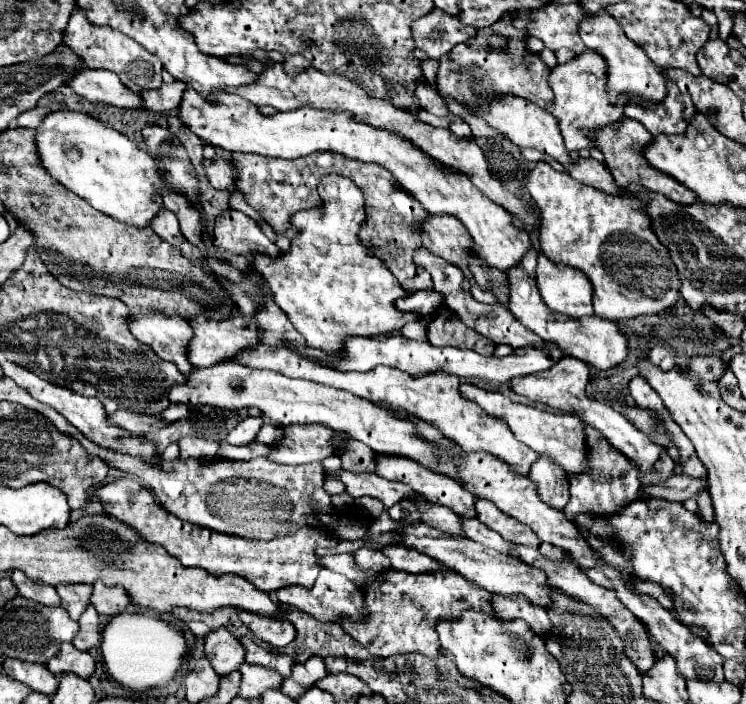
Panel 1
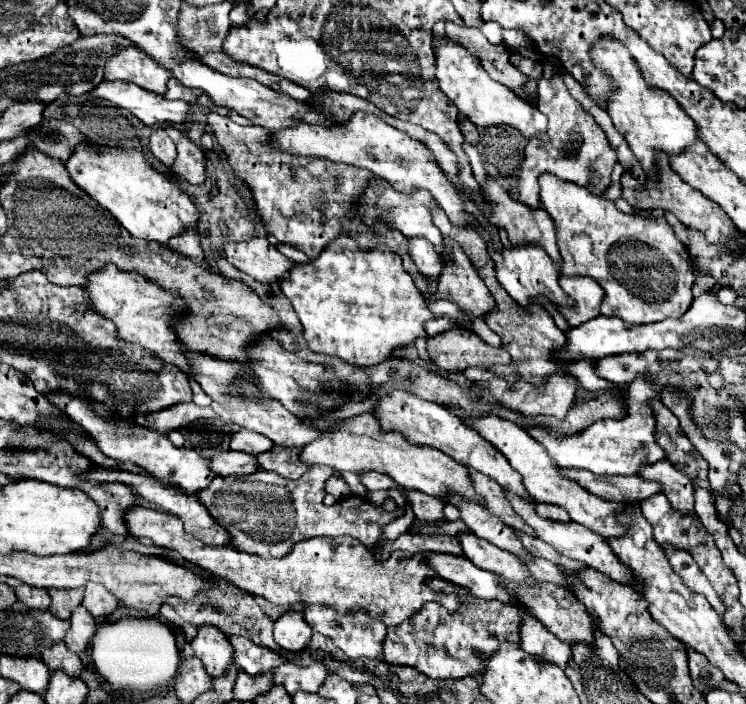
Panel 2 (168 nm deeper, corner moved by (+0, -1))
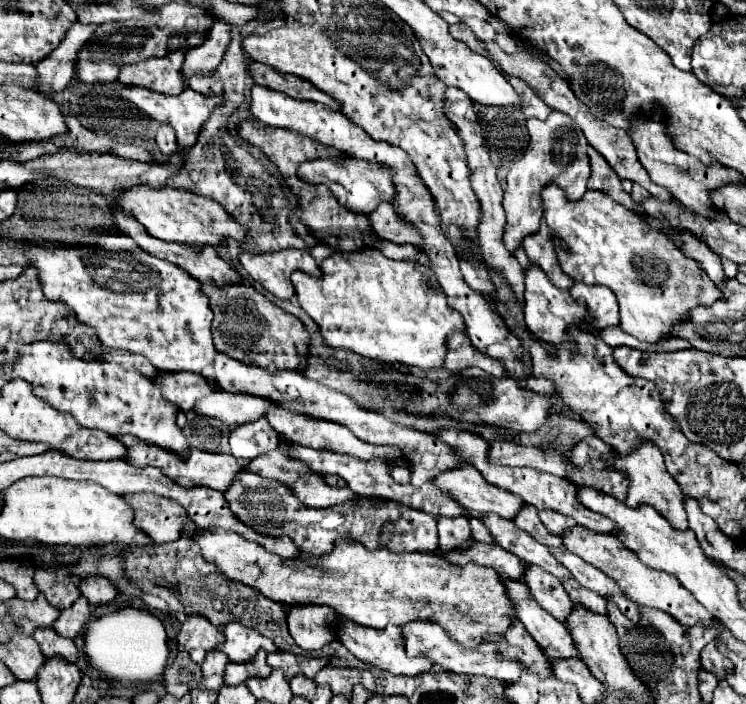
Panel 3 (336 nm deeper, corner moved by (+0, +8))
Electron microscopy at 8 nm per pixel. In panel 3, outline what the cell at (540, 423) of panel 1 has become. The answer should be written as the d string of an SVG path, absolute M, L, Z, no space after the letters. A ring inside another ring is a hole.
M640 444L640 448L636 448L636 452L632 452L632 456L616 456L612 460L614 460L614 466L618 466L618 470L622 470L628 476L630 490L628 490L626 504L630 508L640 508L640 506L648 504L648 506L656 508L672 524L672 528L676 528L676 530L688 528L688 518L686 518L686 510L684 510L684 494L680 492L676 480L672 480L672 476L664 468L664 458L660 456L658 448L652 448L652 444Z

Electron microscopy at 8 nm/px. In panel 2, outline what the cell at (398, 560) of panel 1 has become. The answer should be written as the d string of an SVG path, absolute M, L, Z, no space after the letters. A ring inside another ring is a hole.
M426 553L424 561L428 561L428 567L432 567L432 571L436 571L442 579L466 587L468 591L476 593L476 597L514 603L514 599L500 587L502 579L496 577L496 573L478 569L466 557L448 553Z

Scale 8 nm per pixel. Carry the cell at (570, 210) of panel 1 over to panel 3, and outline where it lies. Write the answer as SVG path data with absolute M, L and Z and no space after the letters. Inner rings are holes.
M548 184L542 190L542 206L544 206L544 220L546 224L570 246L570 252L560 250L560 264L562 270L576 282L594 286L602 284L608 286L620 304L620 328L626 334L632 334L638 340L658 344L668 340L668 334L676 324L682 324L690 318L690 310L696 306L708 306L716 300L724 300L722 292L714 286L708 278L700 262L688 258L668 236L648 228L642 218L638 218L632 210L624 208L622 204L614 202L610 196L602 192L586 192L580 200L570 202L564 198L564 190Z

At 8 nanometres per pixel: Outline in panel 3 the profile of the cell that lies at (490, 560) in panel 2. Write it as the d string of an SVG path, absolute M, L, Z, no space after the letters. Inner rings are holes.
M528 566L526 572L526 584L534 596L534 600L556 620L560 620L566 626L566 618L570 616L574 604L570 596L566 594L564 586L556 576L548 576L542 568Z

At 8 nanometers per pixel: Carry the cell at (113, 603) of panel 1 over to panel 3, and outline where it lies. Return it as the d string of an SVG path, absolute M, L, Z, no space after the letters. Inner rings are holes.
M86 576L86 578L82 578L80 592L92 606L110 604L118 594L116 586L104 576Z

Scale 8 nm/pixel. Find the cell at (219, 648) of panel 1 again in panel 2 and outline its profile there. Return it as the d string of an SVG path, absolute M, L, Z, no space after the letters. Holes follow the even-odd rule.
M200 625L198 635L192 639L194 655L200 657L206 671L212 677L220 677L226 673L228 665L234 663L234 649L228 637L212 625Z

